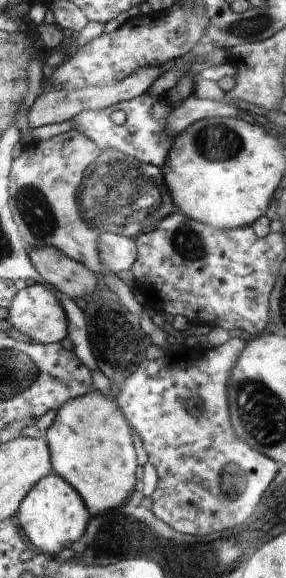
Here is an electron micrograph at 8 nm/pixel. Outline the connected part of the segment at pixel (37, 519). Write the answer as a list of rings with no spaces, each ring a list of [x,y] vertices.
[[[53,472],[48,474],[48,479],[42,479],[24,498],[18,515],[23,532],[31,540],[35,552],[55,555],[78,541],[85,534],[90,519],[84,505],[82,497],[60,475]]]

